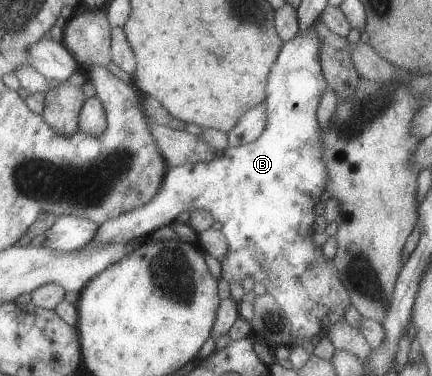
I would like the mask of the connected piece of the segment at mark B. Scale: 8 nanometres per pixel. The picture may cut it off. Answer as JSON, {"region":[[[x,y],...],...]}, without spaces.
{"region":[[[311,25],[305,33],[297,33],[293,39],[283,42],[267,75],[264,100],[267,119],[259,137],[240,147],[228,147],[211,161],[167,167],[155,196],[139,208],[125,211],[122,215],[101,223],[91,241],[82,248],[83,251],[97,249],[107,243],[131,242],[150,236],[156,230],[170,226],[181,212],[207,211],[227,241],[227,253],[220,263],[221,278],[240,282],[249,275],[253,282],[263,285],[266,294],[273,297],[288,319],[291,331],[288,347],[310,341],[311,337],[325,338],[327,331],[343,320],[343,311],[350,304],[333,261],[325,259],[321,247],[313,245],[313,222],[316,218],[313,208],[319,202],[327,183],[325,163],[322,160],[321,127],[315,117],[325,87],[327,84],[319,62],[319,37],[315,25]]]}

